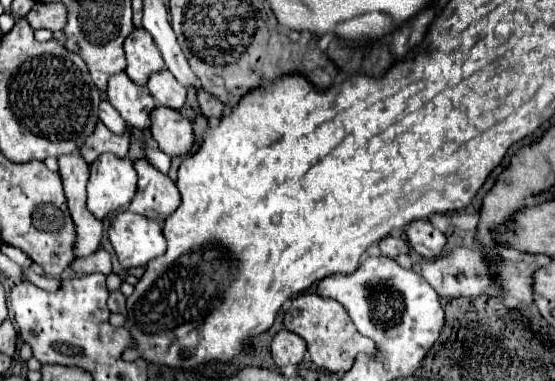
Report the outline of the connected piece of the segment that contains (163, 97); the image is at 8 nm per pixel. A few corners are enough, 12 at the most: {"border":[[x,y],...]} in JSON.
{"border":[[166,69],[152,73],[148,89],[158,105],[180,109],[182,87]]}

